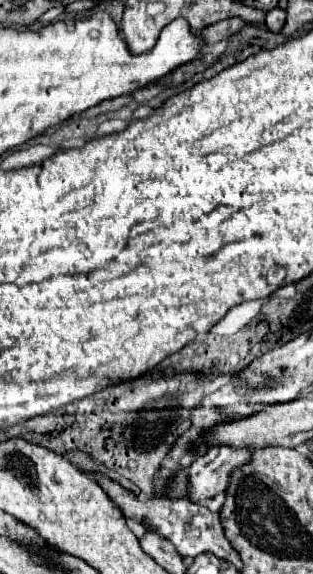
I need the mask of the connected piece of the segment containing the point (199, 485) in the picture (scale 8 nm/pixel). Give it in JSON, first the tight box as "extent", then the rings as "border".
{"extent":[188,445,252,503],"border":[[[212,445],[210,451],[198,457],[188,469],[188,493],[190,501],[198,503],[218,493],[226,491],[226,481],[230,479],[230,471],[242,467],[250,461],[252,449],[230,447],[230,445]]]}

